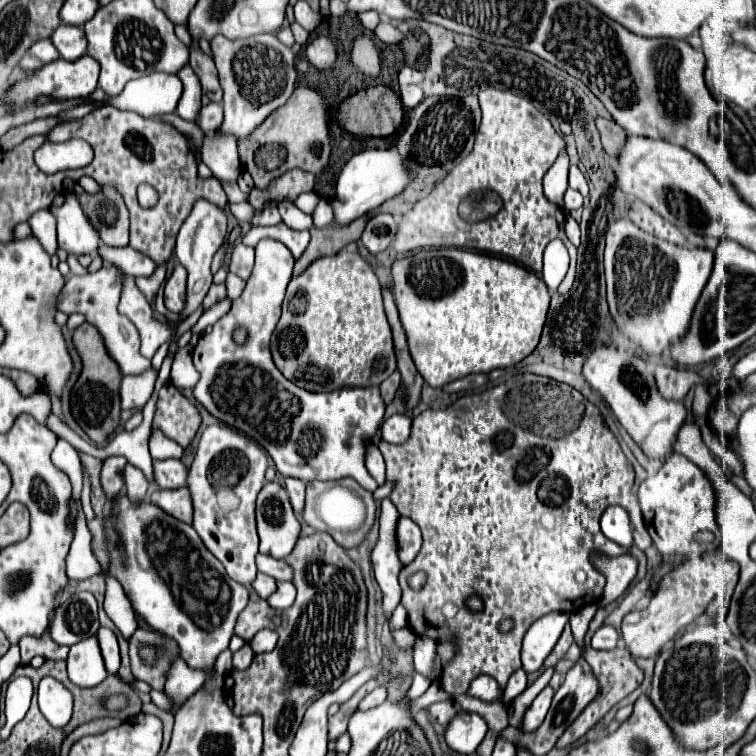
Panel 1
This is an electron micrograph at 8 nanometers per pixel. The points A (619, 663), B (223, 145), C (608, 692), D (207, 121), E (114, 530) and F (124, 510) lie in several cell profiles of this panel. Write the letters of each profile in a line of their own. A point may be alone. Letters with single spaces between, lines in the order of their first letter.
A C
B
D
E F

